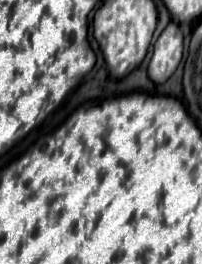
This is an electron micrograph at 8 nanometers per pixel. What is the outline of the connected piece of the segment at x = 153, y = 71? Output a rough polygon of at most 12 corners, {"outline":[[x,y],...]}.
{"outline":[[169,22],[155,42],[149,78],[163,84],[183,56],[183,34]]}

